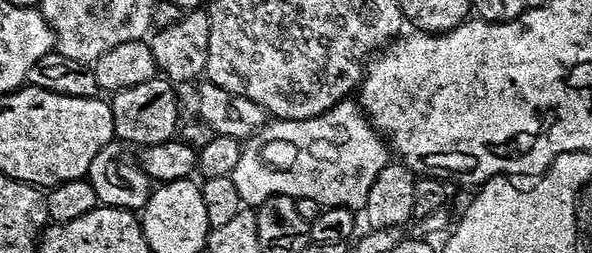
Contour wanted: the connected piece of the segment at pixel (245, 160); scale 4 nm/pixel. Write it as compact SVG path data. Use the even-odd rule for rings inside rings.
M343 100L338 102L331 108L326 110L320 116L312 116L308 120L288 120L287 118L281 120L267 121L265 126L262 126L250 138L242 142L242 151L238 153L238 159L234 165L234 171L230 173L232 184L236 184L236 192L240 192L240 200L247 207L256 208L264 200L268 200L268 196L273 194L287 194L289 198L303 198L309 196L312 200L316 200L322 205L327 206L346 206L348 209L355 212L361 211L365 202L368 200L368 192L371 191L373 181L376 180L377 174L387 166L388 163L388 146L381 134L370 125L369 118L362 113L361 106L354 100Z

